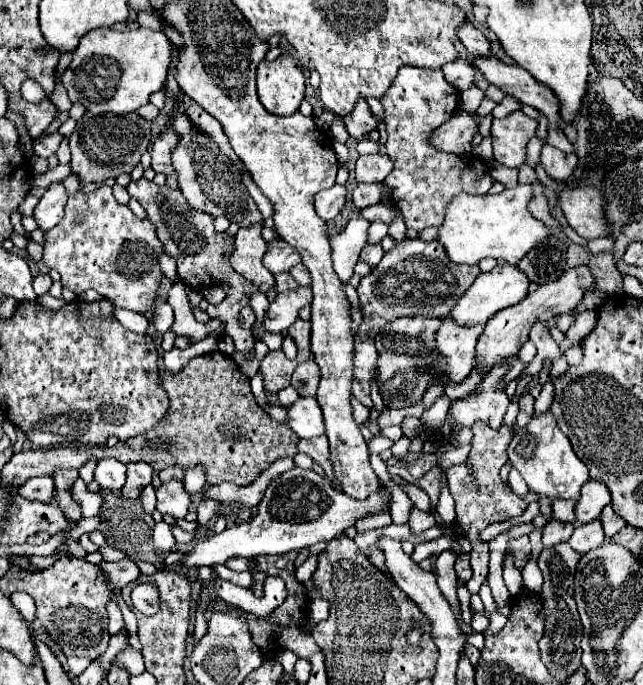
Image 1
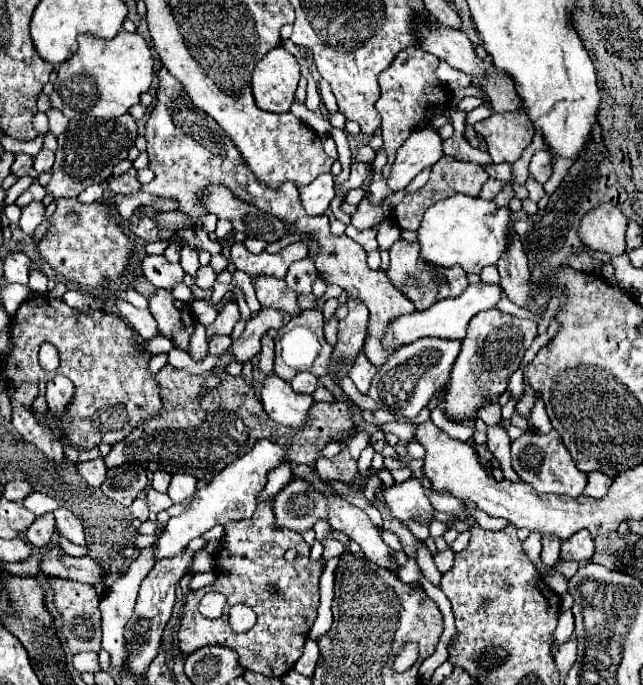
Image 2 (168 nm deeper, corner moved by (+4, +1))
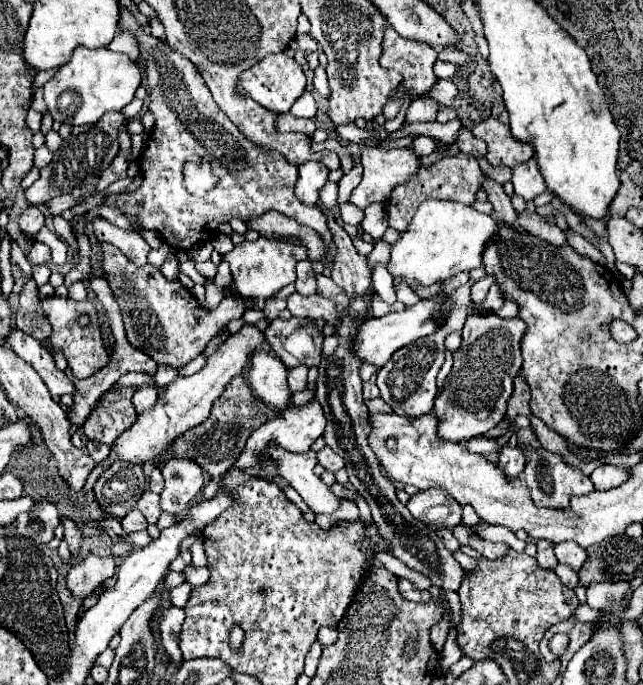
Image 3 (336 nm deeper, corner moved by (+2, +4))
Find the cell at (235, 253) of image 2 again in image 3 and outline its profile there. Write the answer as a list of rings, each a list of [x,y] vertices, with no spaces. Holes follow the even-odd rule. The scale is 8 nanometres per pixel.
[[[258,238],[256,242],[244,240],[242,244],[234,246],[224,260],[230,264],[236,290],[242,298],[272,298],[280,288],[292,284],[296,280],[296,262],[308,258],[308,250],[300,244],[284,244],[268,238]]]

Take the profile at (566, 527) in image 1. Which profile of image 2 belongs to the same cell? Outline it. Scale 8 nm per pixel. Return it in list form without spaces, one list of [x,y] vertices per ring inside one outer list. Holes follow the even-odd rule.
[[[542,535],[542,563],[552,567],[560,561],[560,541],[558,537],[548,537],[548,535]]]

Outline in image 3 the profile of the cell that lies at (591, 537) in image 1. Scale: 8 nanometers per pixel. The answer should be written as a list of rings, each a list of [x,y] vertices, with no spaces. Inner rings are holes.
[[[564,542],[564,544],[558,544],[554,548],[554,554],[558,558],[558,562],[562,564],[568,564],[572,566],[574,570],[580,570],[580,566],[586,562],[588,554],[586,554],[586,548],[582,548],[580,544],[576,542]]]

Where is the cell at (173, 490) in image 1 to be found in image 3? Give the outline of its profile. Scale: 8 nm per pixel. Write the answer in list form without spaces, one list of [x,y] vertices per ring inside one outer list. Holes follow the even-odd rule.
[[[146,490],[146,492],[142,494],[142,498],[138,500],[136,508],[146,516],[148,524],[156,524],[158,516],[160,516],[160,512],[162,512],[162,510],[160,510],[160,494],[156,494],[156,492],[152,492],[152,490]]]

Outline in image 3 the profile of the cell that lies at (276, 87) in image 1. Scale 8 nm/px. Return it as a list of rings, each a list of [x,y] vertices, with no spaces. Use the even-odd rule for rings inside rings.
[[[278,52],[278,54],[268,54],[264,60],[260,60],[256,66],[252,66],[250,70],[244,72],[242,82],[240,82],[240,90],[256,100],[260,106],[272,110],[272,112],[288,112],[290,106],[302,96],[302,92],[306,90],[306,76],[300,68],[300,64],[290,58],[286,52]]]

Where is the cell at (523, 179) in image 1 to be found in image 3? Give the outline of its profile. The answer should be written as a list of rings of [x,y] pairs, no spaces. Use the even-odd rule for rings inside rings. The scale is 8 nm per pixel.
[[[466,128],[460,130],[456,144],[458,144],[460,150],[466,152],[466,154],[472,154],[472,156],[476,156],[476,158],[478,158],[478,156],[486,156],[486,142],[480,140],[480,138],[474,138],[472,132],[466,130]]]

